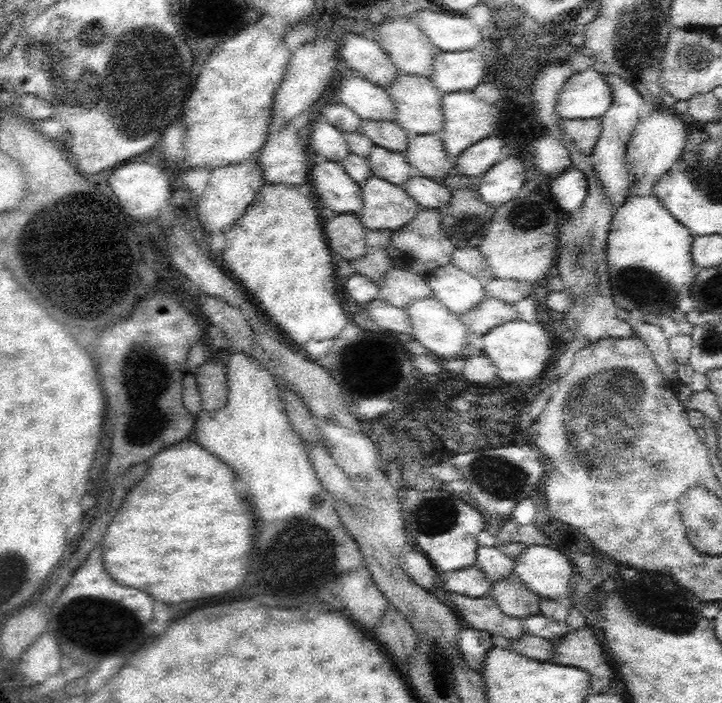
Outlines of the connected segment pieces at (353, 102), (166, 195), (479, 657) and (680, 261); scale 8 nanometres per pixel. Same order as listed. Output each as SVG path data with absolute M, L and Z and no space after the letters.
M362 76L346 78L338 88L338 102L354 110L360 118L372 122L394 122L396 104L388 88L376 86Z
M146 162L120 164L116 170L112 170L112 176L108 182L110 182L110 188L116 194L120 206L126 210L126 214L130 214L136 220L140 220L140 218L156 220L158 214L162 212L162 208L174 206L172 198L170 198L174 188L170 188L170 178L158 164L146 164Z
M462 630L458 634L460 656L466 660L472 672L484 672L486 654L490 654L490 650L494 648L492 638L494 636L482 630Z
M630 196L626 202L616 210L612 226L610 226L610 236L608 236L608 272L610 272L610 284L612 284L612 296L614 304L620 310L640 310L644 316L654 314L658 320L668 318L674 308L678 308L678 294L686 288L690 288L696 280L696 270L694 258L692 258L692 244L696 236L686 230L668 210L660 200L652 196Z

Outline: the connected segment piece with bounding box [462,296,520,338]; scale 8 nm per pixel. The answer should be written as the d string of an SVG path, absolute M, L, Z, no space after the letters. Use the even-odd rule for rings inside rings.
M486 296L480 306L476 306L472 312L468 312L466 316L462 316L464 324L468 326L468 330L472 332L472 336L484 336L488 334L492 328L506 324L506 322L514 322L520 320L518 312L514 308L514 304L508 304L504 300Z

